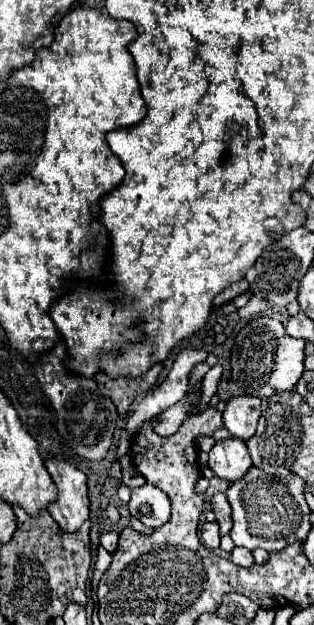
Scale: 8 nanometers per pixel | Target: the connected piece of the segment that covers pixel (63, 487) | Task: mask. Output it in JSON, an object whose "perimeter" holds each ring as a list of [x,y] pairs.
{"perimeter":[[[48,457],[46,469],[58,487],[58,497],[48,505],[48,513],[64,531],[78,531],[88,519],[86,475],[66,459],[58,457]]]}

